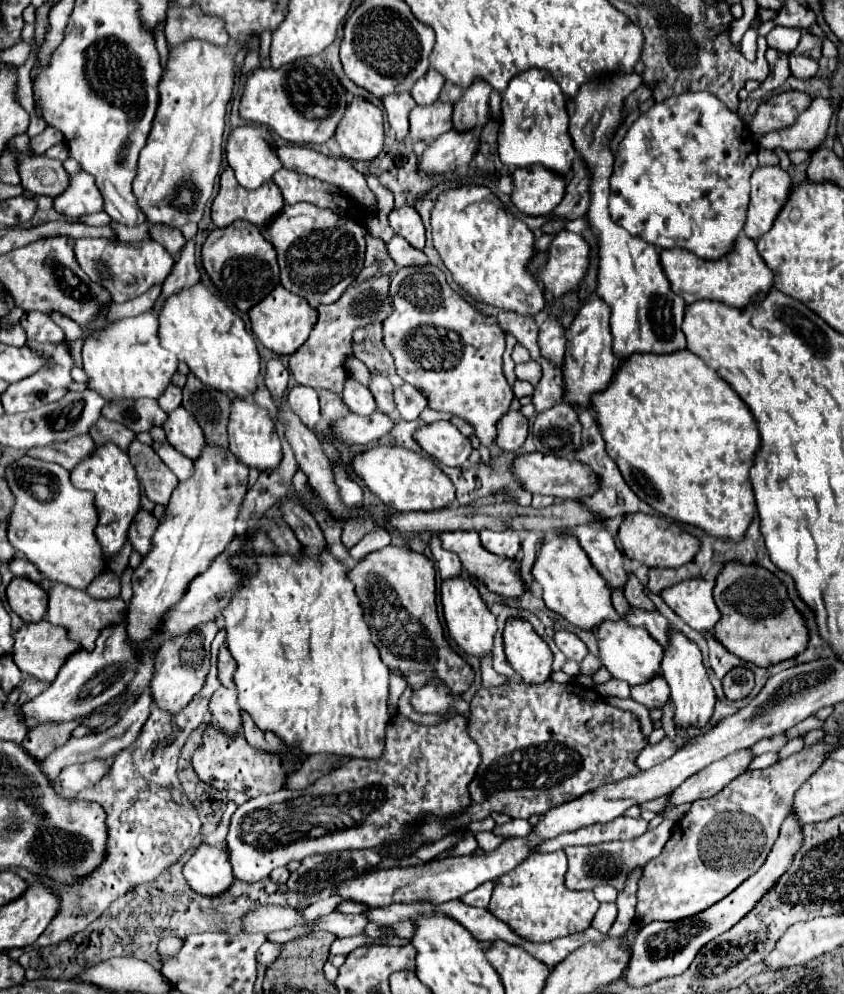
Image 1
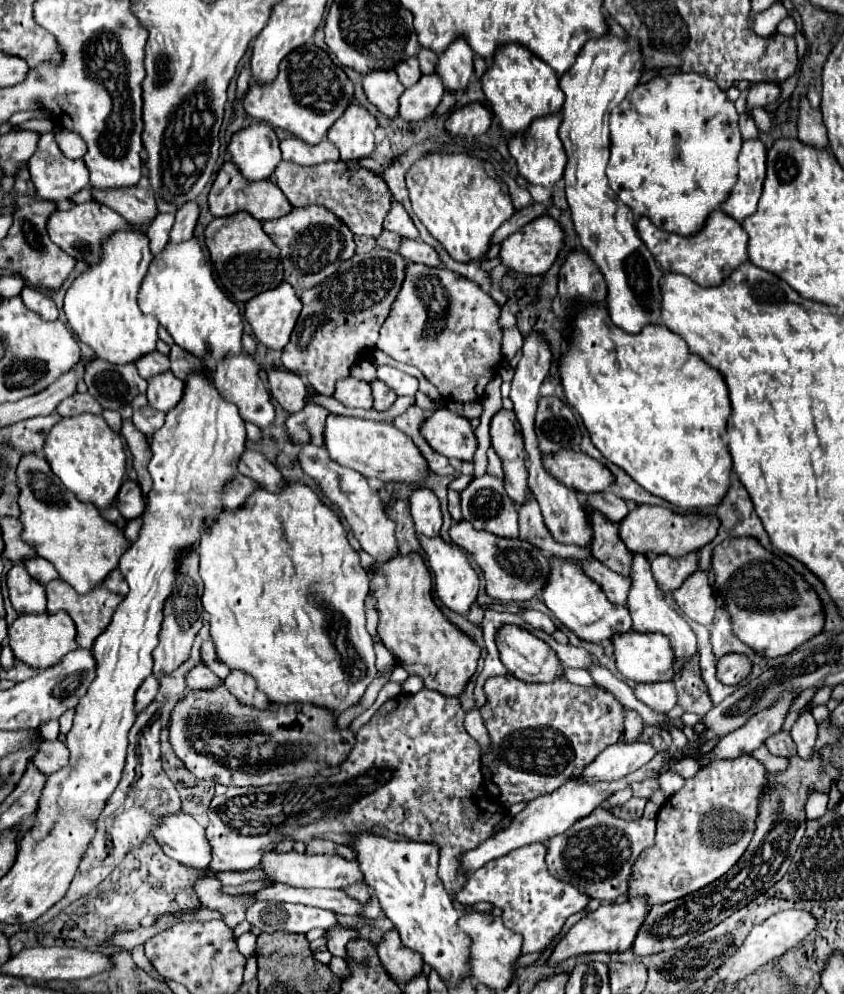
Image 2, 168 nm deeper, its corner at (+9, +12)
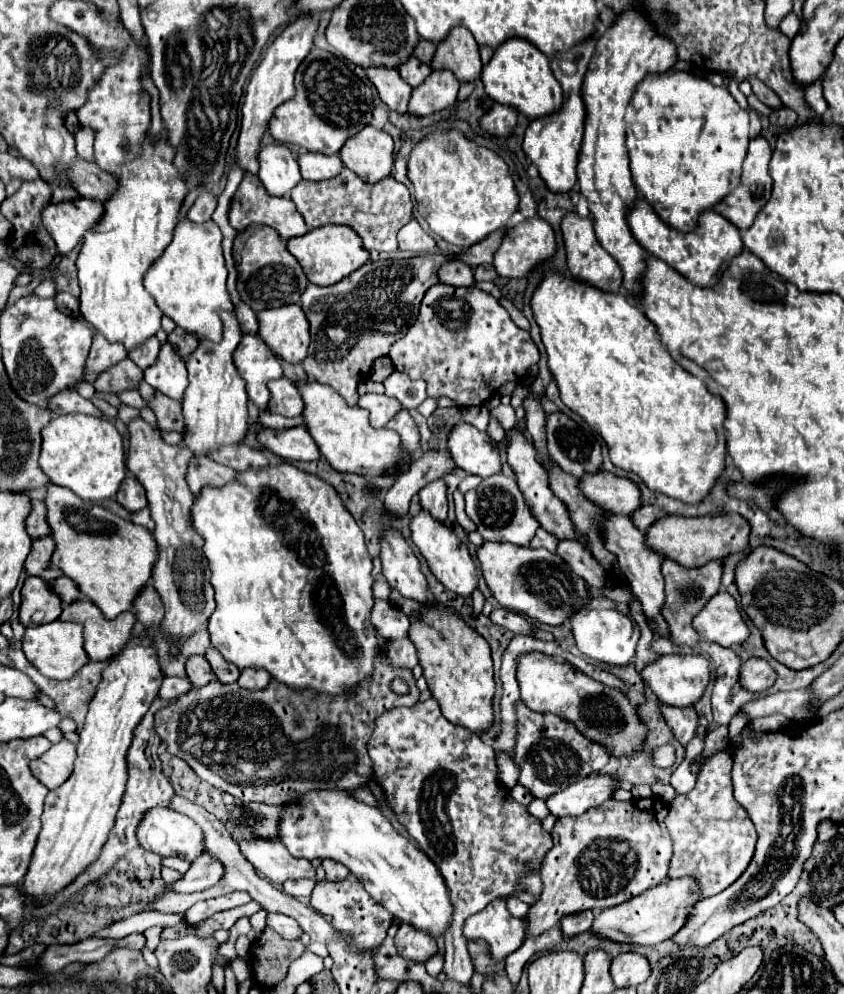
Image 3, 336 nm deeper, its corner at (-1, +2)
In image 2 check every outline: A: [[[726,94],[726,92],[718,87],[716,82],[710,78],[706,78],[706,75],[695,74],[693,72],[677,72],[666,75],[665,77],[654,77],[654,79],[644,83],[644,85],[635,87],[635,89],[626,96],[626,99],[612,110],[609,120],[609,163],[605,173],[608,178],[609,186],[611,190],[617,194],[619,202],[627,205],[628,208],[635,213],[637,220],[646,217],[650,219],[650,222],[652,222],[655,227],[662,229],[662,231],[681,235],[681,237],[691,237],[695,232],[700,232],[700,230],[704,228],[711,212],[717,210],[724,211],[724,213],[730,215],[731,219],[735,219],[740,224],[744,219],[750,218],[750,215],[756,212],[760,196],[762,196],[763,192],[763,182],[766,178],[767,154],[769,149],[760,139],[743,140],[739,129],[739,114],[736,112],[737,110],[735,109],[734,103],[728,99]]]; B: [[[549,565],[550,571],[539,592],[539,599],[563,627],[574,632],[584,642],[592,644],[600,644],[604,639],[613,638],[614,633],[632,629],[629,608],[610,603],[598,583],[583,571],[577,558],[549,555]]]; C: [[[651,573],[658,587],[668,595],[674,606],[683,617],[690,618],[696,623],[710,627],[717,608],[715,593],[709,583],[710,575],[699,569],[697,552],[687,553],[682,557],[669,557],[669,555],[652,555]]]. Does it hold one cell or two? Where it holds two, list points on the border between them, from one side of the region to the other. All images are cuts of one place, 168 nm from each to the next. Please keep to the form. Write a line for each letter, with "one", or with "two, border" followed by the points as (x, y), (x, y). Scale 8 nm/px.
A: two, border (743, 140), (737, 156), (738, 171), (736, 182), (720, 206), (721, 209)
B: one
C: two, border (697, 570), (695, 569), (668, 595)

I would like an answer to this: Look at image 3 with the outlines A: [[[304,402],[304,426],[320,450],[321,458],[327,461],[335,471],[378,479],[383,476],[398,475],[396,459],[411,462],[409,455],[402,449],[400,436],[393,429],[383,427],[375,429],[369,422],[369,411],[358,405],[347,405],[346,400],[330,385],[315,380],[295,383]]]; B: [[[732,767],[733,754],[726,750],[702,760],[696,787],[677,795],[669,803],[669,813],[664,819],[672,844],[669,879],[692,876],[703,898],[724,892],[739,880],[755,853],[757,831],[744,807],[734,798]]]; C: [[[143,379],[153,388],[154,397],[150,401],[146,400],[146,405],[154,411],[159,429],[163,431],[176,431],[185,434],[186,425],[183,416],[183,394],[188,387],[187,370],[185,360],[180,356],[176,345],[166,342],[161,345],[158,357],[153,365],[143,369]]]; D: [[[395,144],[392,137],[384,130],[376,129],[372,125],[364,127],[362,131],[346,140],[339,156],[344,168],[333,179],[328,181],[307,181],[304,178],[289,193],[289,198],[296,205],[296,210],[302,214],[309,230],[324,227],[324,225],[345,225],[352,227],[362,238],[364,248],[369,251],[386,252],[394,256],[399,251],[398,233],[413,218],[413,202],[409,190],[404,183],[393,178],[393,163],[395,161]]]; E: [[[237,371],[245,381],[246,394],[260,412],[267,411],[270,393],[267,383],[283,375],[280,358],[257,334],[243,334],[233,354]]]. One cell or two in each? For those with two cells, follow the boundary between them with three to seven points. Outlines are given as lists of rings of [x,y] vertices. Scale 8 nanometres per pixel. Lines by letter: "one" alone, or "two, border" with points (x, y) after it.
A: one
B: one
C: two, border (155, 390), (160, 390), (171, 398), (182, 400)
D: two, border (344, 167), (353, 170), (366, 182), (375, 182), (386, 176), (392, 176)
E: one

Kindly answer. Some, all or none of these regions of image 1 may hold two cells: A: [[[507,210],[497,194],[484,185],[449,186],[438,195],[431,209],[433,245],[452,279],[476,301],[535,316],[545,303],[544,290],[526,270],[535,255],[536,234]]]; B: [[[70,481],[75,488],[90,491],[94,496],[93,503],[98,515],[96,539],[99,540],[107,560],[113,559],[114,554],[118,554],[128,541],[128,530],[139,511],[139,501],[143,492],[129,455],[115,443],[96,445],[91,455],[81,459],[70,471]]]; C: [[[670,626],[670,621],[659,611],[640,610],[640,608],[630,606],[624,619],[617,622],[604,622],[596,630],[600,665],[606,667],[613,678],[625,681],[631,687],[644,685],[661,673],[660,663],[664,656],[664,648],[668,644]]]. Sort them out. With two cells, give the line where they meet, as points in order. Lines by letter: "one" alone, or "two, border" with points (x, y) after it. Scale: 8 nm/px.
A: one
B: one
C: two, border (623, 619), (631, 626), (642, 627), (664, 647)

